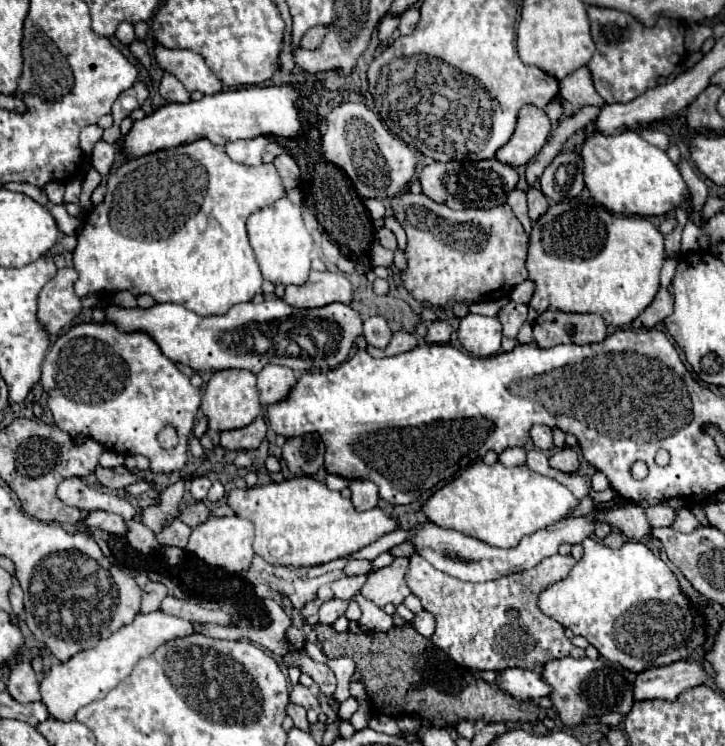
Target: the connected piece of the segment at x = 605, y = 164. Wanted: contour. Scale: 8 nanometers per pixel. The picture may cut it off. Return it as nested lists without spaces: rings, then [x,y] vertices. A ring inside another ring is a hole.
[[[625,130],[619,136],[593,132],[583,142],[581,156],[585,166],[585,186],[607,210],[623,216],[663,216],[687,204],[687,214],[693,212],[691,190],[681,178],[677,166],[665,150],[649,144],[637,132]]]

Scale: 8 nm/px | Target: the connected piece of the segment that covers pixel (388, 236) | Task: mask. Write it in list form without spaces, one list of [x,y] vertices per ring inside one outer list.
[[[385,226],[377,232],[377,242],[379,242],[381,246],[389,248],[389,250],[397,250],[397,240],[395,240],[395,234],[393,234],[389,228],[385,228]]]

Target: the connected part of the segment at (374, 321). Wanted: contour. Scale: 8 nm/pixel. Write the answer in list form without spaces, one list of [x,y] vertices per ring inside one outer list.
[[[371,316],[365,320],[363,336],[369,346],[373,348],[385,348],[391,340],[391,328],[383,316]]]

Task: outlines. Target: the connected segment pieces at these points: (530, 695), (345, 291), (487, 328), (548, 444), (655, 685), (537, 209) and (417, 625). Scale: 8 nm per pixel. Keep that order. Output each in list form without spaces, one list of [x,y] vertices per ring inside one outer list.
[[[507,668],[499,672],[497,684],[501,690],[507,690],[513,698],[519,696],[521,700],[535,700],[551,694],[551,686],[541,678],[541,674],[521,668]]]
[[[315,272],[303,286],[287,286],[283,300],[295,308],[319,308],[331,302],[353,302],[353,284],[341,272]]]
[[[467,314],[457,330],[461,346],[473,356],[495,356],[501,352],[501,322],[497,318]]]
[[[533,426],[531,428],[531,438],[537,448],[541,450],[551,450],[553,448],[553,430],[547,426]]]
[[[673,662],[669,666],[649,668],[635,680],[635,700],[673,702],[681,692],[703,684],[703,680],[705,670],[699,664]]]
[[[531,186],[531,188],[527,190],[527,200],[529,200],[529,216],[531,216],[531,220],[535,222],[541,214],[547,212],[547,208],[549,208],[547,198],[545,198],[545,194],[541,194],[541,188]]]
[[[425,610],[419,612],[411,624],[413,624],[413,628],[415,628],[421,636],[425,636],[425,638],[431,638],[433,632],[435,632],[435,618],[433,618],[433,614],[429,614],[429,612],[425,612]]]

